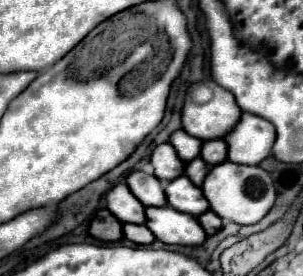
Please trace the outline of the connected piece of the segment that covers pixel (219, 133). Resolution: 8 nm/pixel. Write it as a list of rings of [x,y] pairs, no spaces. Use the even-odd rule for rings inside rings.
[[[211,79],[194,83],[188,88],[185,103],[181,109],[181,125],[183,125],[183,131],[187,131],[189,135],[201,141],[221,139],[225,133],[229,133],[229,129],[233,129],[239,117],[241,117],[241,109],[233,93],[223,89]]]

